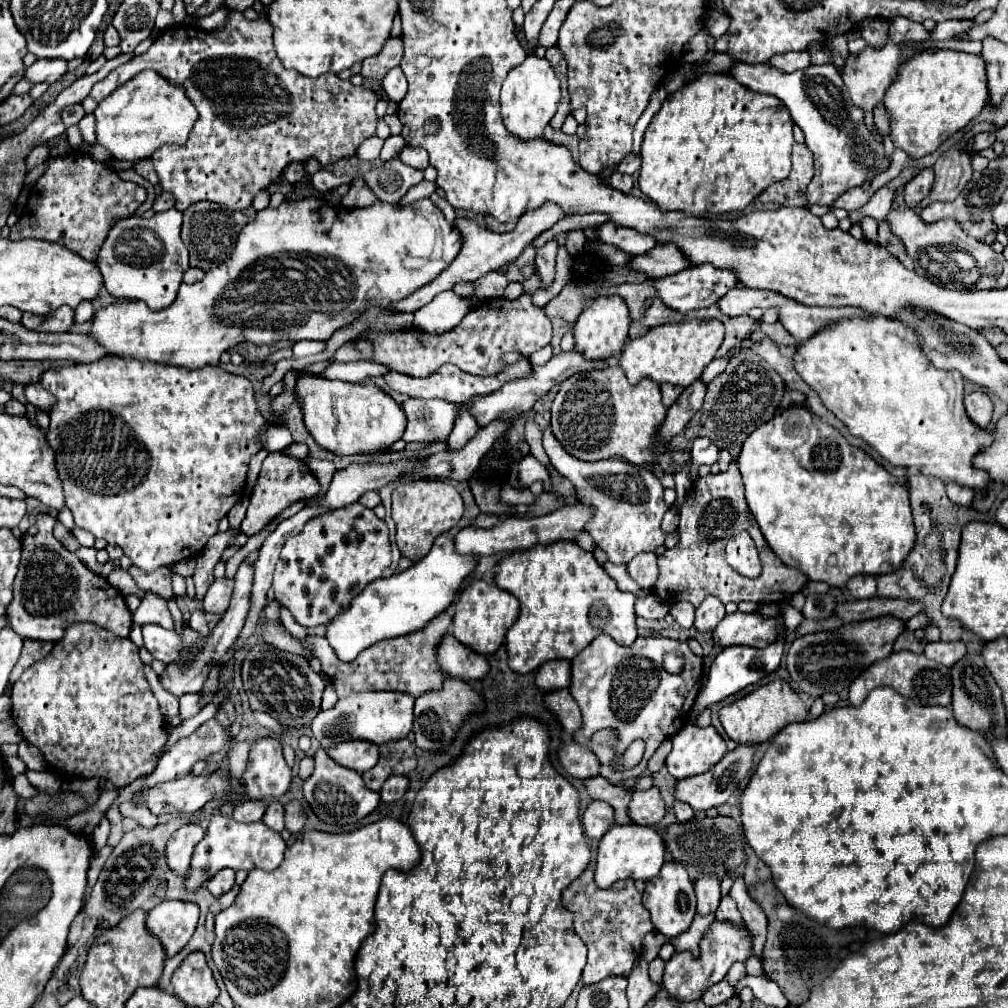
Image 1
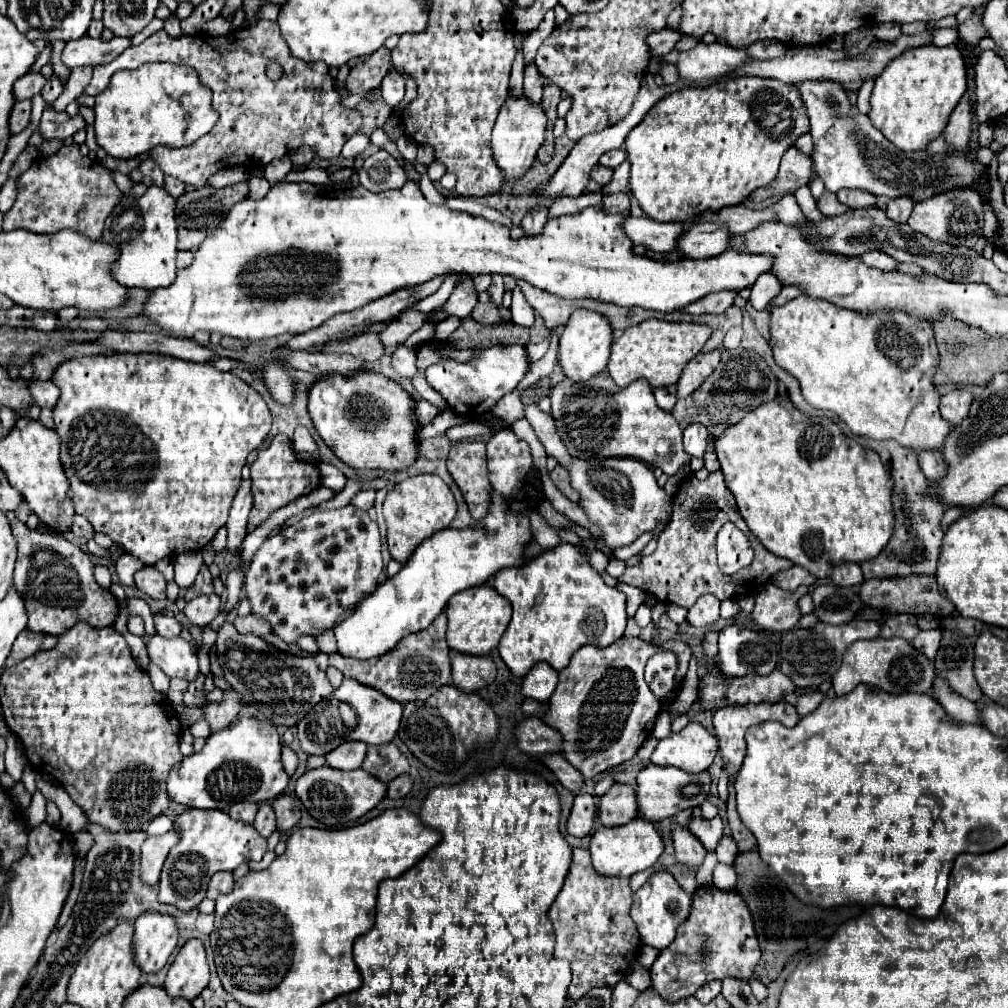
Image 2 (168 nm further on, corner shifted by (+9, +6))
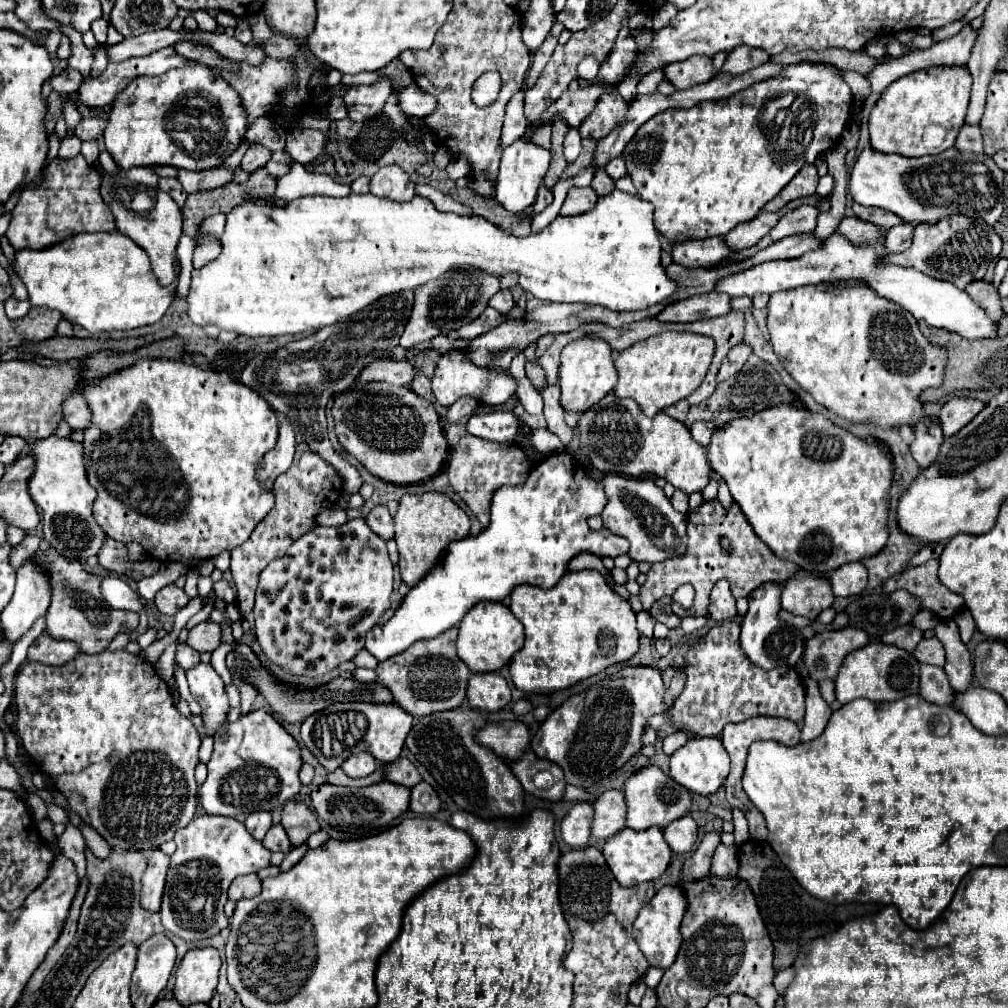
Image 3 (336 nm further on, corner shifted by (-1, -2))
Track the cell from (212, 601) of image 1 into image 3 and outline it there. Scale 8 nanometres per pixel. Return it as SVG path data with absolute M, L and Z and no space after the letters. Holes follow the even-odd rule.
M204 621L200 625L196 625L190 633L188 633L188 639L186 643L196 649L198 653L204 653L204 651L214 651L218 645L220 645L220 625L214 623L214 621Z

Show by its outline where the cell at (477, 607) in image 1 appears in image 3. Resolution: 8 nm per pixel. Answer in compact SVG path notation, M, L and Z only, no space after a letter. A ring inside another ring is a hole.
M480 601L460 621L456 649L458 649L458 657L468 665L472 673L500 671L506 663L510 663L512 655L522 649L522 645L524 645L522 623L512 615L512 611L504 603Z

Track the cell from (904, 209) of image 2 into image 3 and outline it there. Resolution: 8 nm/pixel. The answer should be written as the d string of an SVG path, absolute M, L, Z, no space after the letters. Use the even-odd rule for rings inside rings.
M904 223L904 225L896 225L890 231L886 231L886 237L884 237L886 255L896 255L896 253L906 251L912 241L912 229L914 227L910 223Z

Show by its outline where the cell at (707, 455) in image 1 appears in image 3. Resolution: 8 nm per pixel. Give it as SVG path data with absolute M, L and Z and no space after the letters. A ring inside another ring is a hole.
M694 421L692 425L690 425L690 433L692 433L692 437L700 443L700 445L708 445L708 441L710 441L710 437L712 437L712 433L714 433L714 425L712 425L712 421Z

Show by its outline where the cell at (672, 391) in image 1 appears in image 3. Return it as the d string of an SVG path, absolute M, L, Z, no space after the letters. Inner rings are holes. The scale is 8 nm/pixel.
M682 399L682 401L678 401L676 405L672 405L672 407L664 409L664 413L666 413L666 415L670 415L670 417L674 417L674 419L678 419L678 421L684 421L684 419L686 419L688 409L690 409L688 401L686 401L686 399Z

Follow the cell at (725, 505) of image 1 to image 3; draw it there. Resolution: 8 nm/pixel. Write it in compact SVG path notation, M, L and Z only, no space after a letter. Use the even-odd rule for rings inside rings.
M710 501L710 503L702 503L700 509L688 515L688 553L684 557L674 557L674 559L654 563L648 571L646 583L640 589L640 601L644 609L650 609L652 603L662 597L668 597L672 603L674 591L680 585L690 583L696 589L694 605L690 609L672 605L672 611L678 617L696 617L696 615L706 615L710 591L714 583L720 579L726 579L730 583L732 595L738 599L738 597L748 597L762 583L784 583L796 571L798 565L794 565L792 561L778 559L768 549L768 545L760 541L760 537L754 533L754 529L750 527L750 523L746 521L744 513L736 503L732 505L730 511L726 511L718 501ZM722 537L728 537L730 543L734 545L734 551L730 555L720 547Z

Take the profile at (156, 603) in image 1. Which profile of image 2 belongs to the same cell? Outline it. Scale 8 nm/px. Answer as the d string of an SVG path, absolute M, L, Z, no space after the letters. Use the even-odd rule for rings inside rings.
M162 611L154 613L154 625L156 625L156 631L164 637L178 637L180 635L180 623L176 621L176 617L170 617Z

